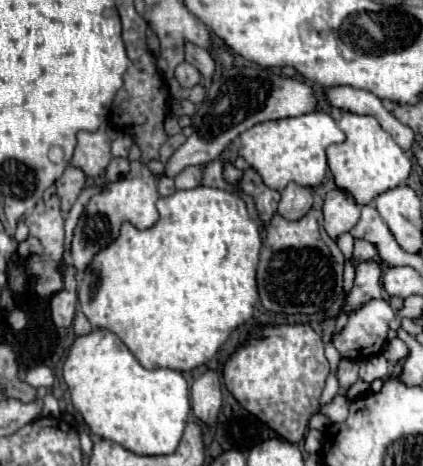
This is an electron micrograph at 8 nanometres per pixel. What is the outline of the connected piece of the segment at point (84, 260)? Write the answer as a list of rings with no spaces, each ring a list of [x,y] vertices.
[[[138,160],[132,162],[132,170],[126,178],[104,186],[102,192],[94,194],[90,198],[90,202],[86,204],[86,208],[76,224],[74,238],[72,238],[72,264],[74,264],[74,268],[78,272],[84,272],[90,266],[90,262],[94,260],[94,256],[118,238],[122,222],[128,220],[140,230],[152,228],[158,222],[158,210],[156,210],[158,198],[160,198],[160,194],[158,194],[156,174],[148,166],[140,164]]]

